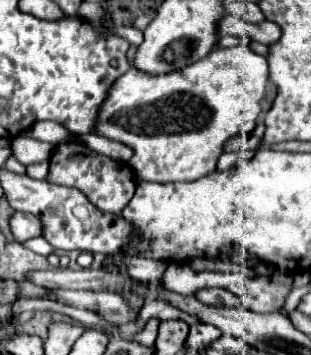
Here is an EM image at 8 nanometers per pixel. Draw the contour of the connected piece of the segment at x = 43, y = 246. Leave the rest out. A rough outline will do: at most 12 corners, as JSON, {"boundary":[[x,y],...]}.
{"boundary":[[44,237],[24,243],[40,255],[50,255],[50,245]]}

